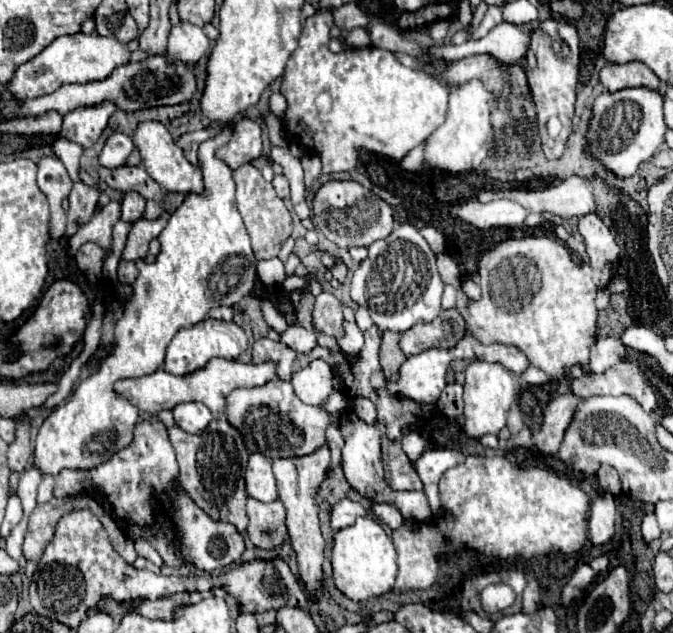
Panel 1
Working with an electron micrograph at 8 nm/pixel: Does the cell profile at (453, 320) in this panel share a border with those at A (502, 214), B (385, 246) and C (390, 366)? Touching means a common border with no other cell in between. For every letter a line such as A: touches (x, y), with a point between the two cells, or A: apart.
A: apart
B: touches (422, 322)
C: touches (399, 346)

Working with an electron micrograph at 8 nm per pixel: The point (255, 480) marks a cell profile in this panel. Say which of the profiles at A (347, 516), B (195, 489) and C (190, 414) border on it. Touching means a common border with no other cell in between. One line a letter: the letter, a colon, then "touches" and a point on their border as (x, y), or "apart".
A: apart
B: touches (244, 477)
C: apart

